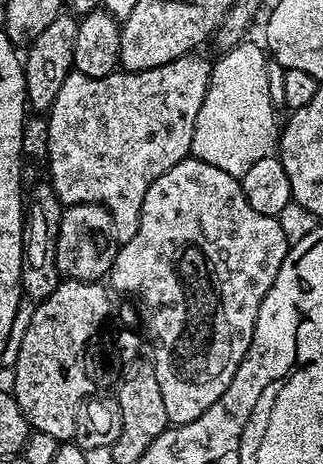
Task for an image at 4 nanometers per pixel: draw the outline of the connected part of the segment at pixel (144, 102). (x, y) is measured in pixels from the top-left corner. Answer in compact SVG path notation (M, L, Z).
M191 52L164 64L160 68L140 72L115 72L103 78L84 76L71 72L56 92L56 100L48 111L48 181L63 207L76 204L102 206L114 221L114 236L119 243L132 240L140 228L140 208L144 192L168 168L191 157L192 132L196 116L208 92L211 59L201 58L201 53Z

